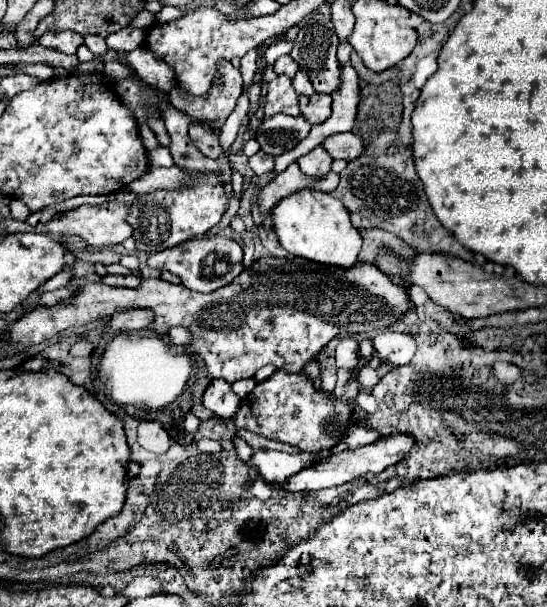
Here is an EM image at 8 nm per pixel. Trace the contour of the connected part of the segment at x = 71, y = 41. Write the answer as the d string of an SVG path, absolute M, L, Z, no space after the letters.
M59 31L59 33L45 33L45 37L39 39L43 47L57 49L61 53L75 53L77 47L83 43L83 37L75 31Z

